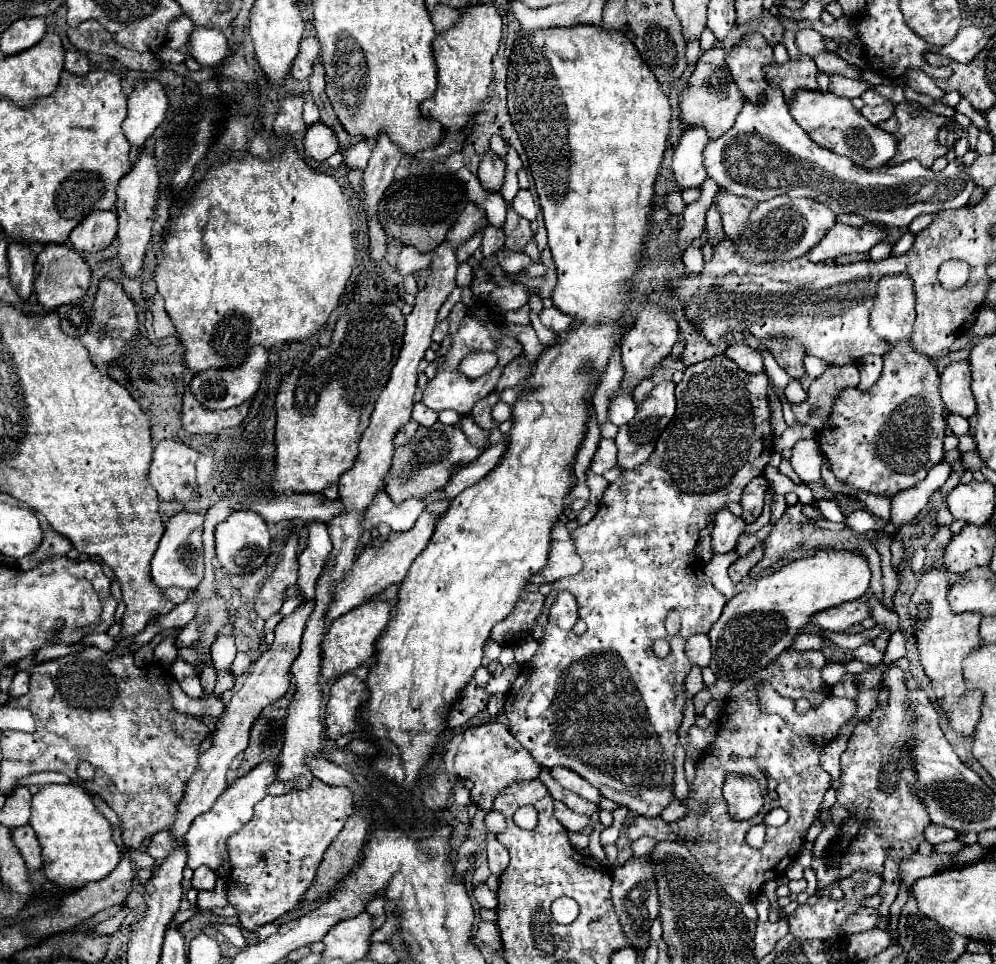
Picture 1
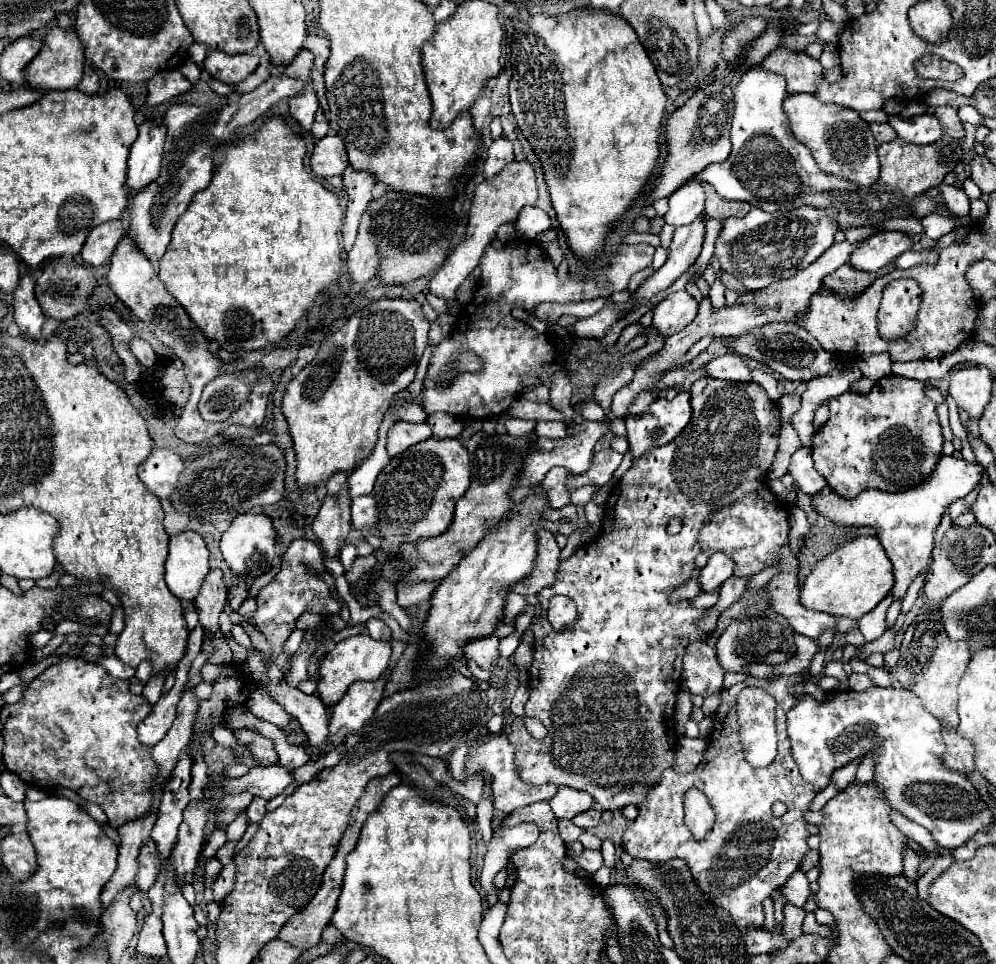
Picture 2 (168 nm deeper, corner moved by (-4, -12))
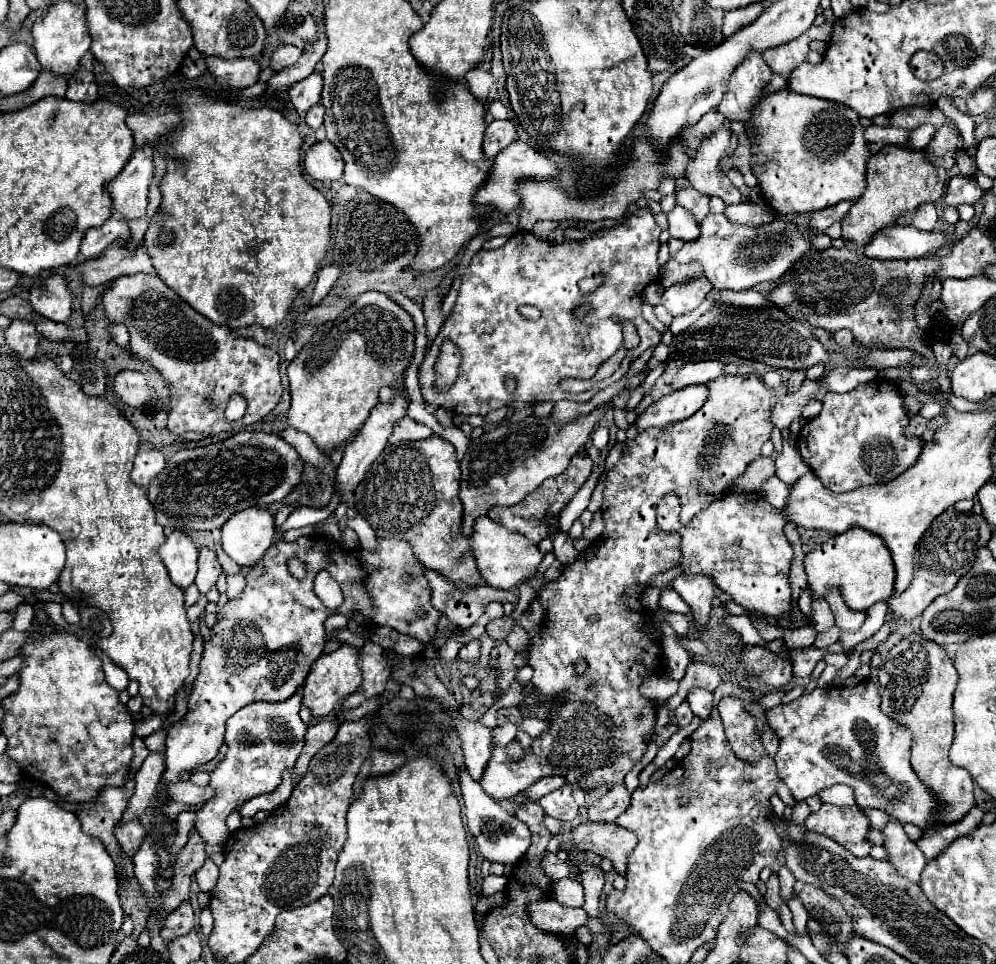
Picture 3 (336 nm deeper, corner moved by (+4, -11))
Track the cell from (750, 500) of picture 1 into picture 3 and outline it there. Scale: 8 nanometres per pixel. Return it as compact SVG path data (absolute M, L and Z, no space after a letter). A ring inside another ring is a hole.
M729 493L697 513L689 525L683 525L679 529L679 567L683 567L687 575L701 573L711 577L715 587L729 593L731 599L745 609L779 617L789 609L791 601L789 565L793 551L783 535L785 519L757 495L761 493Z

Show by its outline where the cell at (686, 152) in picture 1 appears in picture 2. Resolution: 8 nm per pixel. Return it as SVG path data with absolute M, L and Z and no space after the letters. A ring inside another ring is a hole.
M695 178L687 180L669 196L669 210L663 216L665 224L671 224L675 228L683 224L691 224L695 218L701 216L703 202L705 202L703 184Z

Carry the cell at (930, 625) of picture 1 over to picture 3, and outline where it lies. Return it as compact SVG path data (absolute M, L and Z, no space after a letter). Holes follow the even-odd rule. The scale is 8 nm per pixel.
M913 633L909 639L903 639L889 651L883 669L887 671L891 681L883 689L881 709L913 733L913 745L911 745L913 771L941 803L933 821L937 825L951 825L961 817L965 817L969 809L975 805L971 775L965 769L953 767L949 763L949 747L953 743L951 701L957 685L957 673L953 661L949 659L947 651L941 645L929 643L929 639L925 639L923 635Z

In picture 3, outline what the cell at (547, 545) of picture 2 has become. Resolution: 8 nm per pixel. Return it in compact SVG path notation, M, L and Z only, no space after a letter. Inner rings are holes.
M487 515L475 519L471 549L481 577L485 579L485 583L489 583L495 589L515 589L537 571L537 565L543 559L543 553L537 549L537 545L529 543L521 533L509 531L501 523L491 521Z

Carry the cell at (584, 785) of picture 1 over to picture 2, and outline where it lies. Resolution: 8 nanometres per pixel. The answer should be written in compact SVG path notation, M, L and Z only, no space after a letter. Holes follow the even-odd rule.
M561 786L557 794L549 800L551 810L557 818L571 820L579 812L587 812L593 806L593 798L587 792L577 792L575 788Z

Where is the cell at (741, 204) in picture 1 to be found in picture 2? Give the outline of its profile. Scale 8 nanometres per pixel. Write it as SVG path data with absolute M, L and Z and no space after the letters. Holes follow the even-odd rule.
M705 184L705 194L707 194L707 200L705 200L705 212L707 212L707 216L717 218L721 222L727 220L727 218L743 218L751 210L751 204L719 200L719 196L707 184Z

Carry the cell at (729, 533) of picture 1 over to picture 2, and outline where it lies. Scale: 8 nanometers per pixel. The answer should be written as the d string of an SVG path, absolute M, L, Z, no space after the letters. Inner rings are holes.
M715 552L707 566L701 570L699 574L699 582L703 590L715 590L717 586L721 586L727 578L733 576L733 558L729 558L727 552Z

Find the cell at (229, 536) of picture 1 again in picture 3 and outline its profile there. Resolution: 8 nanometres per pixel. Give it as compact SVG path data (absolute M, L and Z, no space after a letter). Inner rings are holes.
M253 507L239 511L223 525L223 549L237 563L251 567L275 539L275 519L267 509Z

